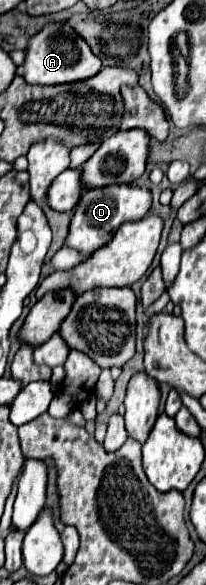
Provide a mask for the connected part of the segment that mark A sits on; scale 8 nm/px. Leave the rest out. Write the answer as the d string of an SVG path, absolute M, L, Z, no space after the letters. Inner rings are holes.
M48 24L44 26L44 30L30 38L24 62L24 80L29 84L42 86L70 84L96 76L100 68L102 68L100 58L92 54L88 44L80 36L76 36L68 24ZM54 26L58 26L58 30L54 30Z

